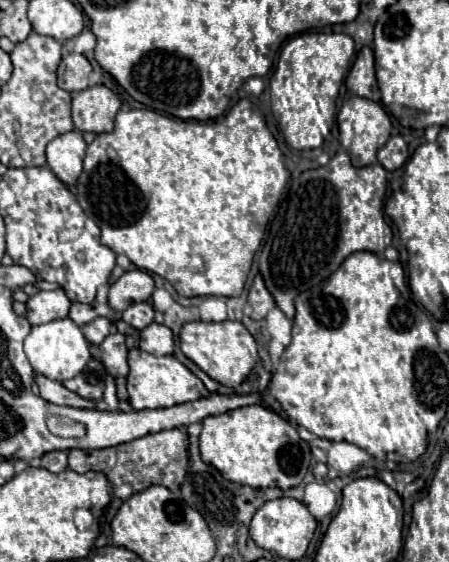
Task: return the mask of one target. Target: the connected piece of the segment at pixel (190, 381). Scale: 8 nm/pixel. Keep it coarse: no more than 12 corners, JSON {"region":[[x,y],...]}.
{"region":[[129,351],[133,409],[161,409],[207,395],[173,355]]}

